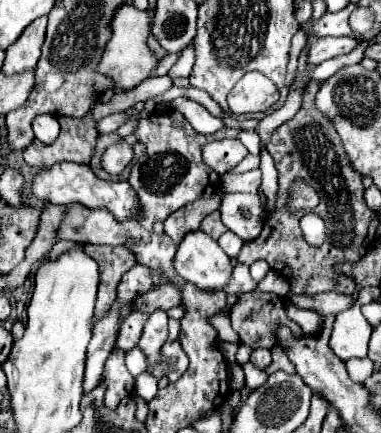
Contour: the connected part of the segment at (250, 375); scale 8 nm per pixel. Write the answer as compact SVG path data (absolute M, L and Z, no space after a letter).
M251 362L239 364L239 366L241 366L241 368L243 368L243 372L245 372L245 384L247 384L247 388L255 390L255 388L259 388L259 386L267 380L267 374L265 374L263 370L257 370Z

